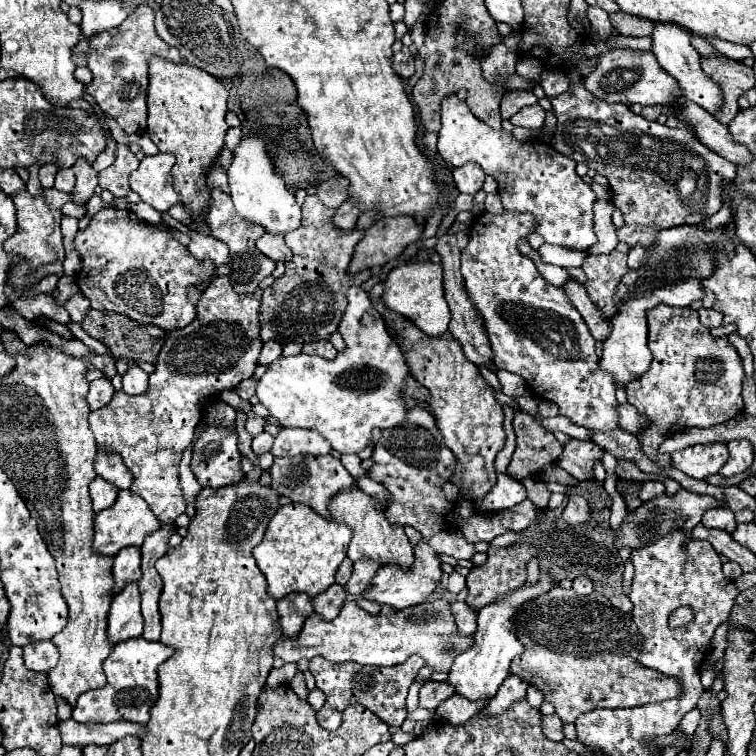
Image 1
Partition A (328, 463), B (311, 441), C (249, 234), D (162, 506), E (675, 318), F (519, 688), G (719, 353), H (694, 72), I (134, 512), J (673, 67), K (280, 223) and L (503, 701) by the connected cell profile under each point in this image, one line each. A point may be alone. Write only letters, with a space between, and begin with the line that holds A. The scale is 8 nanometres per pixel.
A
B
C
D
E G
F L
H J
I
K

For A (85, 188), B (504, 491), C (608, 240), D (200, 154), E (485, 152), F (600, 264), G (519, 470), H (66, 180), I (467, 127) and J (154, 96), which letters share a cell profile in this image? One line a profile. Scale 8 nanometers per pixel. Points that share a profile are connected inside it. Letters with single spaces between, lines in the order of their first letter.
A
B
C
D J
E I
F
G
H

